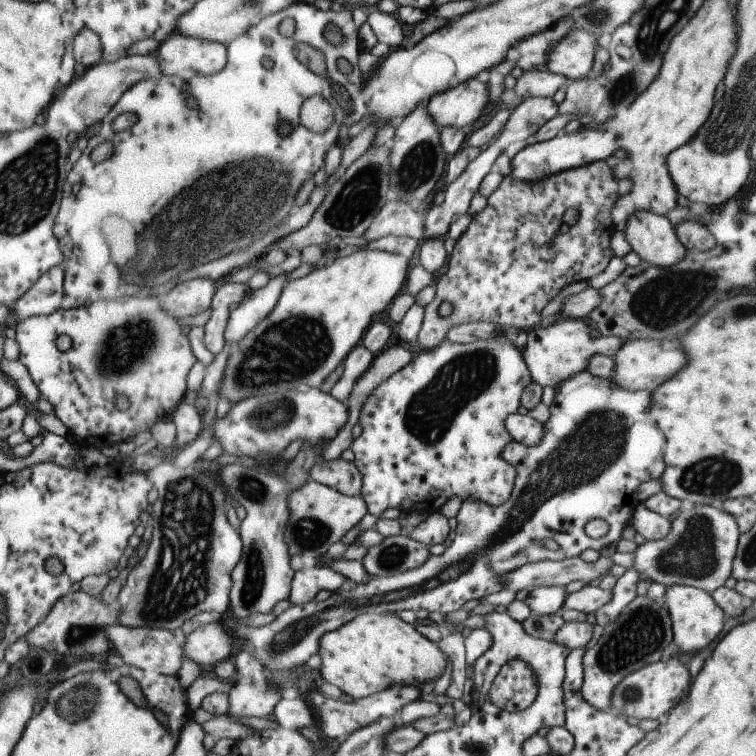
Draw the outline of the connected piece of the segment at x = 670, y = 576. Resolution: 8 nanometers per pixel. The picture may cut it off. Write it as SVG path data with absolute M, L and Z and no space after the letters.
M695 505L677 515L668 536L638 546L631 567L640 574L646 574L651 582L664 586L686 584L713 593L732 574L732 561L736 558L741 535L738 523L722 507L712 505Z

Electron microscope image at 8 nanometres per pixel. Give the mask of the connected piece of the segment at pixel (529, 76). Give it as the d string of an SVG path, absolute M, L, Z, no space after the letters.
M547 68L546 70L530 70L526 71L519 78L514 86L516 96L520 98L528 97L550 97L560 90L566 88L570 81L562 74L554 74Z

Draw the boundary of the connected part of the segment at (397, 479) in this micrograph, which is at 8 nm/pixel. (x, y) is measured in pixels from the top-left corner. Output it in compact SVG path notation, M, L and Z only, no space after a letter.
M490 338L490 340L478 340L478 342L473 343L456 343L445 340L432 350L419 350L406 366L397 370L388 380L382 382L376 390L372 391L370 398L366 398L359 416L362 433L354 439L351 449L355 456L353 462L362 473L363 483L360 495L367 504L368 513L376 516L376 518L379 518L380 514L388 508L398 508L402 513L438 513L446 501L453 496L458 496L462 500L476 498L476 500L494 506L494 508L502 506L512 494L517 475L516 469L503 458L504 448L512 442L512 436L508 434L508 430L504 426L504 420L511 414L518 412L523 391L532 382L536 382L536 380L532 380L530 372L526 370L524 349L521 353L509 338L494 338L494 340Z

